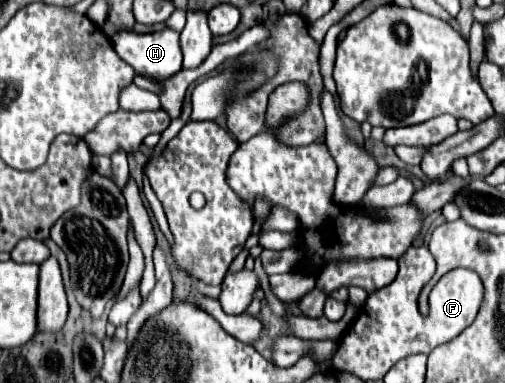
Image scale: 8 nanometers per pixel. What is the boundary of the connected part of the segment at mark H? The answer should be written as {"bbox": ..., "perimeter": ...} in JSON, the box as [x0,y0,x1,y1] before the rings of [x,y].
{"bbox":[112,27,182,79],"perimeter":[[[164,27],[156,33],[134,33],[122,31],[112,37],[112,47],[122,61],[130,63],[138,75],[150,75],[154,79],[168,79],[170,75],[182,69],[182,51],[180,51],[180,33]]]}

